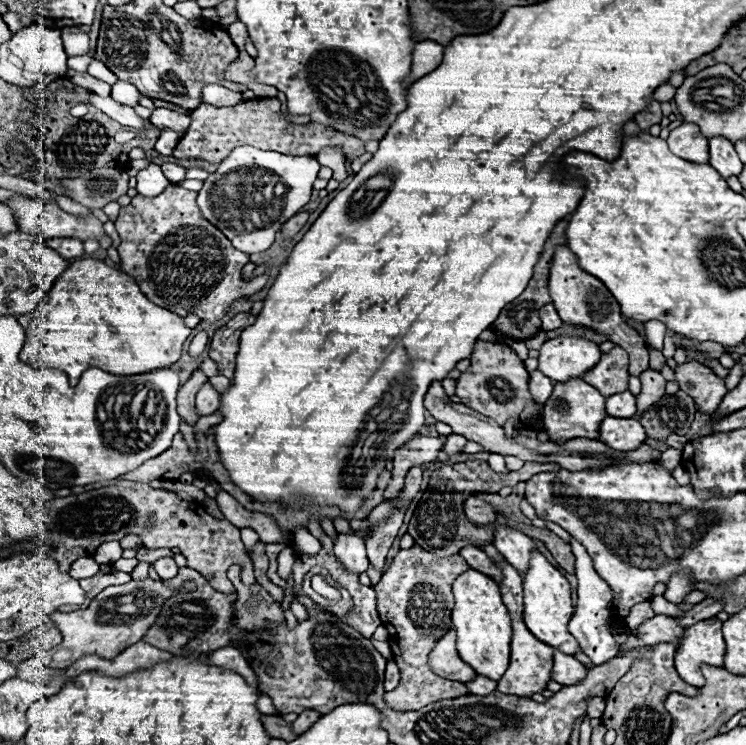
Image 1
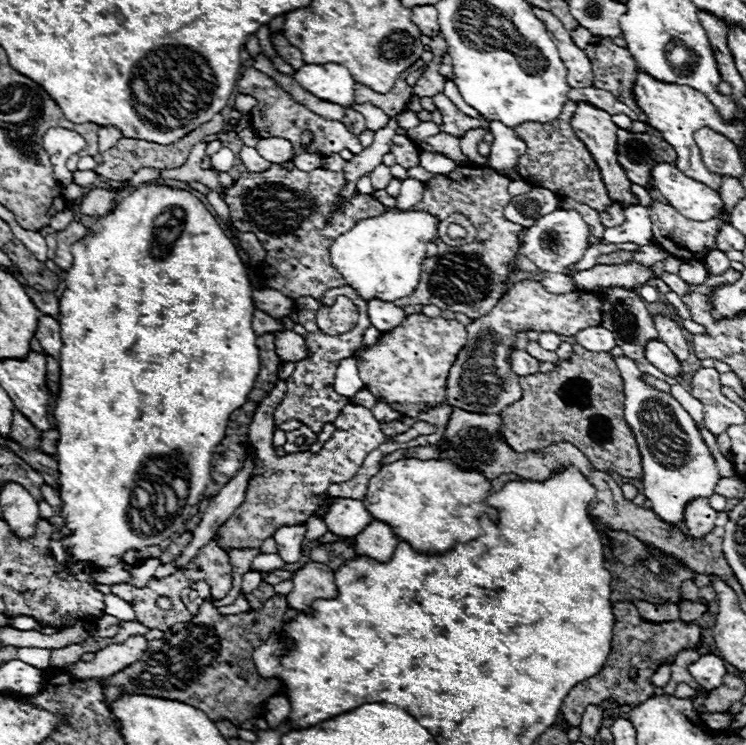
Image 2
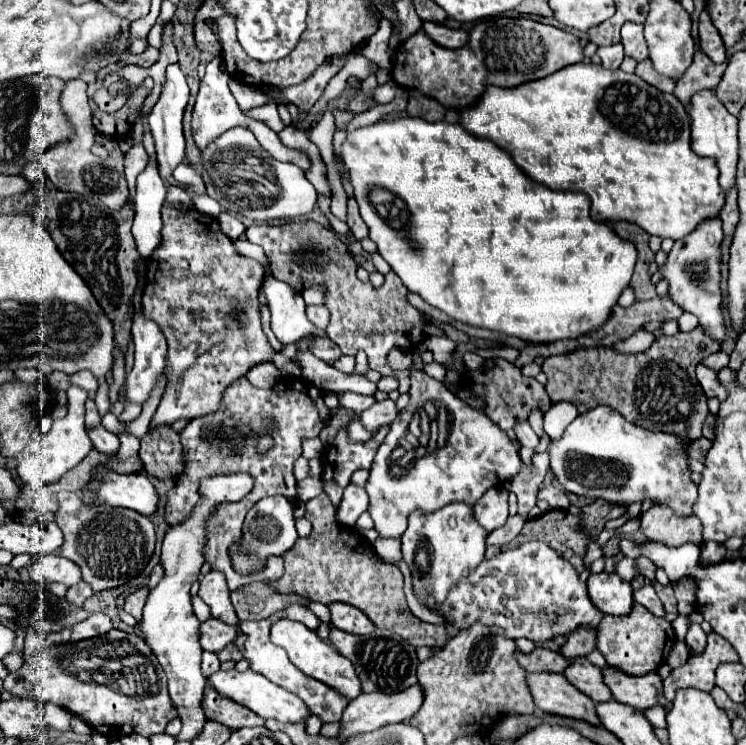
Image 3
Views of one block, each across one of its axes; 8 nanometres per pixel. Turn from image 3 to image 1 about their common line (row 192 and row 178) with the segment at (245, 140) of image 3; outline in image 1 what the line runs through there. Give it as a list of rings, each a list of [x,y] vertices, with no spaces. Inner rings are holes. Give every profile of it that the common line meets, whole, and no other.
[[[240,146],[206,178],[204,188],[198,192],[198,206],[202,214],[224,232],[236,250],[246,254],[264,252],[272,246],[280,226],[308,204],[318,170],[320,164],[312,156],[286,156]]]

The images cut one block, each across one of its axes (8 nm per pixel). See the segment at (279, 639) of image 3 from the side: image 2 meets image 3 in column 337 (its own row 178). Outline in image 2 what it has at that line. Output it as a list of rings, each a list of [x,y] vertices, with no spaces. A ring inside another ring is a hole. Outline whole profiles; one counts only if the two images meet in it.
[[[660,162],[652,168],[650,182],[660,190],[666,202],[690,220],[710,220],[722,210],[720,194],[684,176],[676,166]]]

